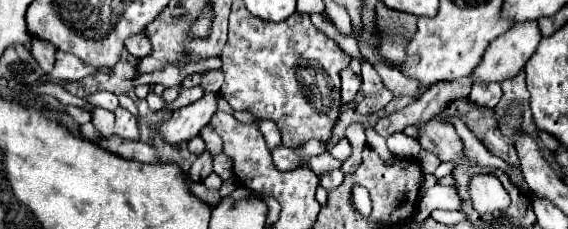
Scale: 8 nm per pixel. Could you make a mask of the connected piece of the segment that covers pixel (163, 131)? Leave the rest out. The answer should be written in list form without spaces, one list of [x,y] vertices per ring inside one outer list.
[[[205,92],[203,98],[199,98],[197,102],[173,110],[171,118],[159,128],[161,138],[165,138],[169,144],[179,144],[197,136],[217,112],[217,100],[219,94]]]

